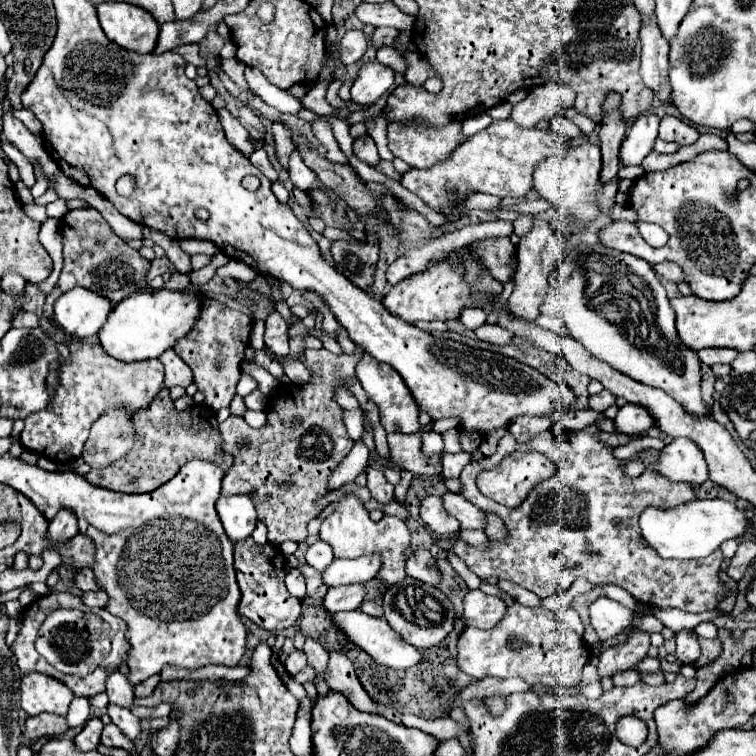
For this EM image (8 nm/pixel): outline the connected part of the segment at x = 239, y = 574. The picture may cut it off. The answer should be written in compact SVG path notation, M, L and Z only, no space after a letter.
M252 538L246 542L234 544L234 568L236 568L236 578L238 586L242 592L242 598L238 602L238 612L258 624L264 630L276 632L290 628L296 624L300 618L300 600L290 596L290 592L284 586L284 568L286 568L286 558L280 552L278 546L274 544L256 544Z

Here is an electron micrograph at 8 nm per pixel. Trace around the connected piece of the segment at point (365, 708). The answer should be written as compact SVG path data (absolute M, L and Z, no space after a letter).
M330 652L326 680L330 690L344 694L354 708L370 714L378 712L378 704L368 696L364 686L358 682L352 662L342 652Z

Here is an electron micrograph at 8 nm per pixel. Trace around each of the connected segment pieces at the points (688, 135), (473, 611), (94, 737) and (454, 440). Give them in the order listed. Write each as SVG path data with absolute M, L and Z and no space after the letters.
M664 116L660 122L660 132L658 138L666 142L675 142L679 147L690 146L698 140L700 132L690 126L688 122L676 118L676 116Z
M470 590L464 598L464 620L468 626L494 628L506 614L506 604L498 596L484 594L482 590Z
M90 718L84 730L74 738L74 746L78 752L90 752L96 750L100 744L100 732L102 732L102 720L100 718Z
M452 428L444 434L444 452L460 452L460 436L458 436L458 428Z

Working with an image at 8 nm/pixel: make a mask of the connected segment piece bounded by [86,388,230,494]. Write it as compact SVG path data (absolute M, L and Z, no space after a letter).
M168 388L160 390L148 408L142 408L142 412L136 412L134 426L138 432L136 446L122 460L106 468L102 470L92 468L86 474L86 480L90 484L106 490L114 490L114 492L124 492L124 494L144 494L144 492L156 490L158 486L174 478L176 472L194 458L212 460L224 468L230 466L230 456L222 452L222 436L218 430L216 412L206 406L190 406L188 410L178 412L172 404Z

